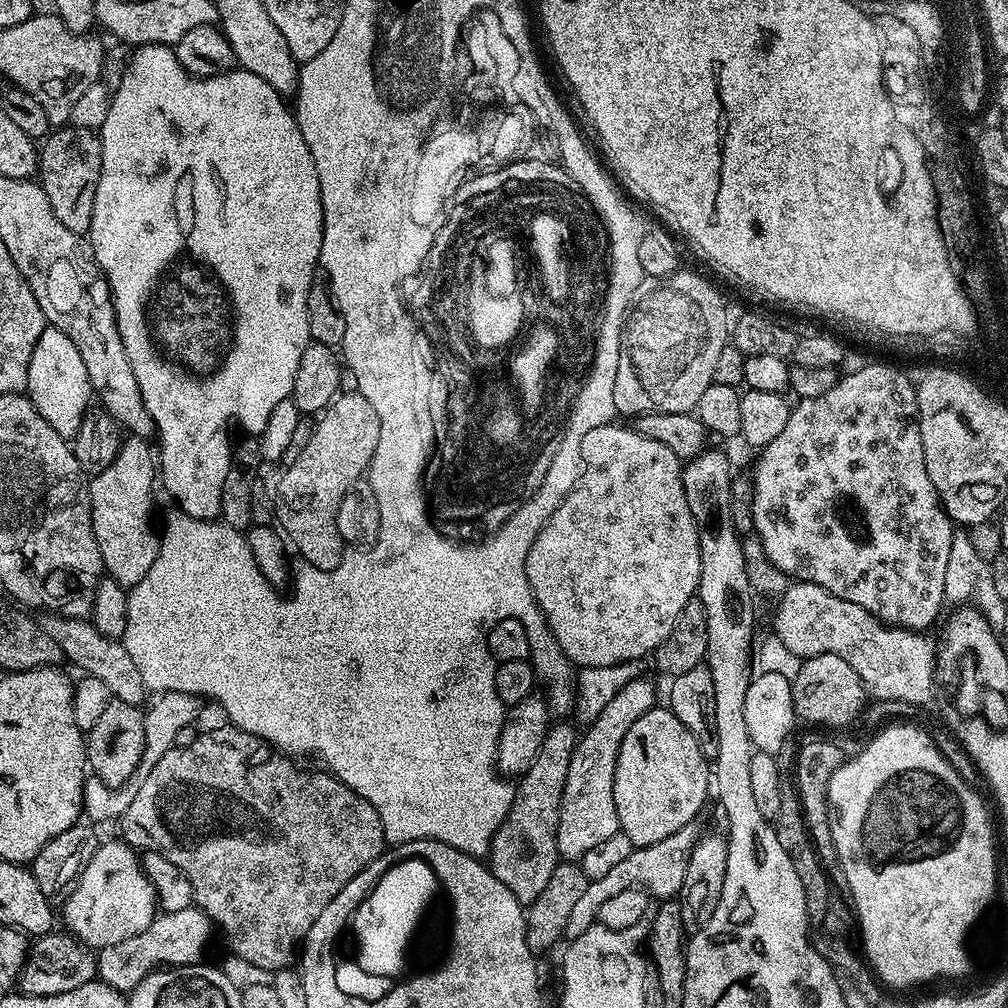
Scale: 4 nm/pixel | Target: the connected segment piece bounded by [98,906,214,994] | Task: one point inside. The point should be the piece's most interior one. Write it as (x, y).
(180, 937)

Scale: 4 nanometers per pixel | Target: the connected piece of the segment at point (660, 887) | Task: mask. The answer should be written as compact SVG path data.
M693 822L682 826L678 834L670 834L670 838L662 838L662 842L654 842L645 848L633 847L632 853L622 862L617 862L607 874L602 874L602 878L589 880L586 891L579 896L578 903L572 907L570 922L566 922L565 937L573 941L585 935L590 925L597 923L602 905L609 898L614 898L614 894L622 894L622 890L640 888L652 898L675 897L684 884L688 859L702 836L698 825L699 823Z

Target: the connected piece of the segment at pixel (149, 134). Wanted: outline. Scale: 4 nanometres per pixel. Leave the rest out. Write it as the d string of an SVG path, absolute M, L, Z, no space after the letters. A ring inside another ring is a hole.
M142 44L131 53L128 69L122 78L122 86L112 92L110 114L106 114L106 122L98 130L100 145L102 146L102 170L98 178L98 190L94 194L94 218L88 231L92 255L104 277L108 279L108 287L112 290L112 304L116 307L116 325L118 334L122 334L122 346L126 346L126 358L130 358L130 370L134 370L134 379L146 402L146 410L152 419L155 435L160 435L160 452L158 448L158 472L162 477L162 488L176 499L175 507L179 511L190 514L199 520L215 520L220 516L222 506L222 482L226 482L226 474L233 467L232 448L228 445L228 423L233 420L244 428L249 428L254 434L260 434L274 413L278 402L291 397L294 390L294 378L298 374L298 362L302 362L302 354L308 349L310 337L308 334L308 291L312 285L312 275L320 263L320 247L324 233L324 219L322 218L322 194L318 186L318 170L314 166L314 158L310 154L310 146L306 146L306 138L302 138L302 130L298 130L293 109L284 105L285 97L270 86L270 82L262 82L258 74L248 72L245 68L235 67L230 72L223 72L217 76L192 76L180 63L175 51L166 44Z

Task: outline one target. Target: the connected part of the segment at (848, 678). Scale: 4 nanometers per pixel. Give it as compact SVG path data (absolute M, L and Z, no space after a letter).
M838 654L809 656L791 677L794 710L801 721L808 724L825 724L828 728L844 728L860 716L864 708L866 689L864 683L854 674L850 662L838 658Z

